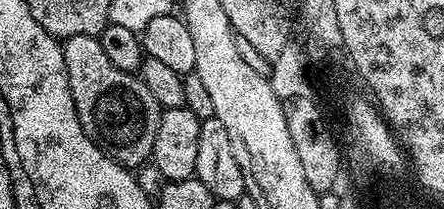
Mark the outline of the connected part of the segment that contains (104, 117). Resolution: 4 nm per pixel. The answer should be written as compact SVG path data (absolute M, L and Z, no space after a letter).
M71 35L64 38L60 46L65 60L65 73L69 76L71 87L71 99L75 99L75 111L81 120L81 126L85 134L96 139L117 161L126 169L133 171L148 162L153 156L153 144L156 141L156 131L160 127L162 107L155 103L155 95L147 91L145 84L141 82L137 73L119 71L111 59L107 59L106 52L101 46L100 36Z

